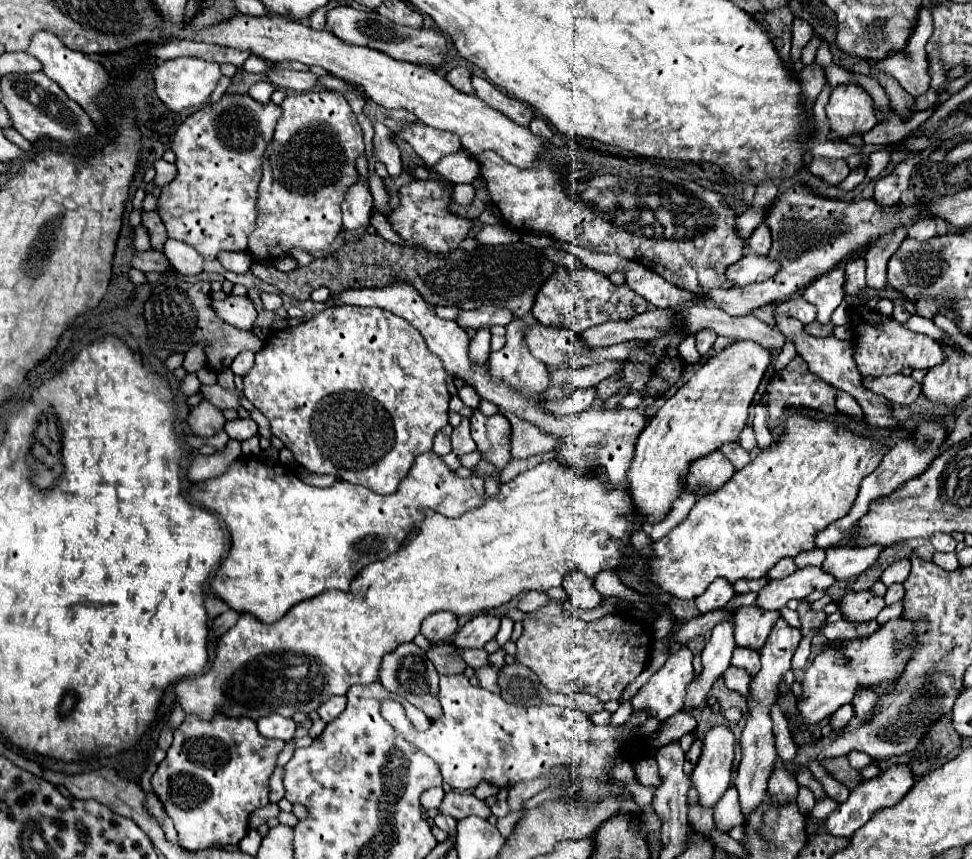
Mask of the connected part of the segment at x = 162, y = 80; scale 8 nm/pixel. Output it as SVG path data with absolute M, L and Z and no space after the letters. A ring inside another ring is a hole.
M178 57L178 59L170 59L164 61L162 65L158 65L154 69L154 81L156 81L156 93L160 97L160 101L174 113L180 113L184 109L192 109L192 107L202 107L208 103L210 93L216 89L218 81L222 79L222 71L218 63L208 63L204 59L196 59L196 57Z

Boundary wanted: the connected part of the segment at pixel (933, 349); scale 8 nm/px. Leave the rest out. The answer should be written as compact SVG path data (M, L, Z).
M854 303L850 313L850 331L854 345L854 361L862 375L894 375L904 369L930 369L944 361L944 353L940 345L922 335L910 331L904 323L894 319L892 315L882 315L874 309L868 309L864 303Z

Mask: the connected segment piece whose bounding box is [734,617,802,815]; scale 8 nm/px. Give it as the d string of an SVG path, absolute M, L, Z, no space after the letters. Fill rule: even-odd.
M782 617L778 619L778 623L772 627L764 647L760 649L762 655L762 669L758 675L752 677L750 681L750 693L748 693L748 717L746 717L746 727L742 731L740 737L740 749L742 749L742 761L738 767L738 775L734 781L734 787L740 793L740 807L742 813L748 815L752 809L756 809L760 805L760 801L766 795L766 783L768 777L774 769L776 763L776 747L774 747L774 735L772 735L772 717L770 717L770 709L776 705L778 699L778 685L784 677L786 671L790 671L790 659L798 647L802 639L800 629L790 627Z

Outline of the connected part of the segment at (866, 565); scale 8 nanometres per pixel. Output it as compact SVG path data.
M870 545L870 547L830 547L826 551L826 559L822 563L822 569L832 573L836 579L852 579L868 571L878 563L880 553L884 551L882 545Z

